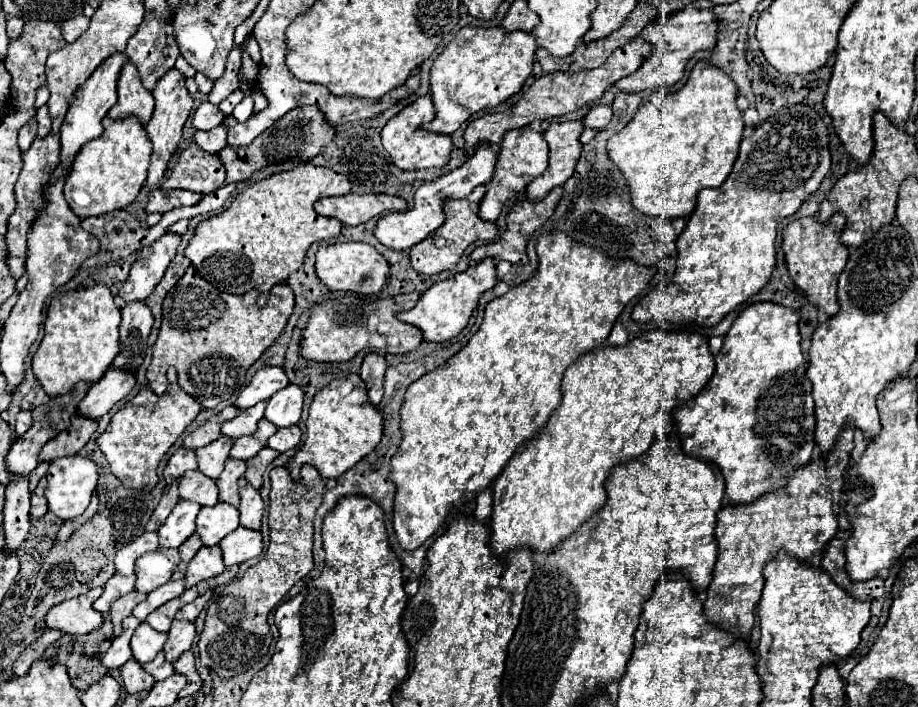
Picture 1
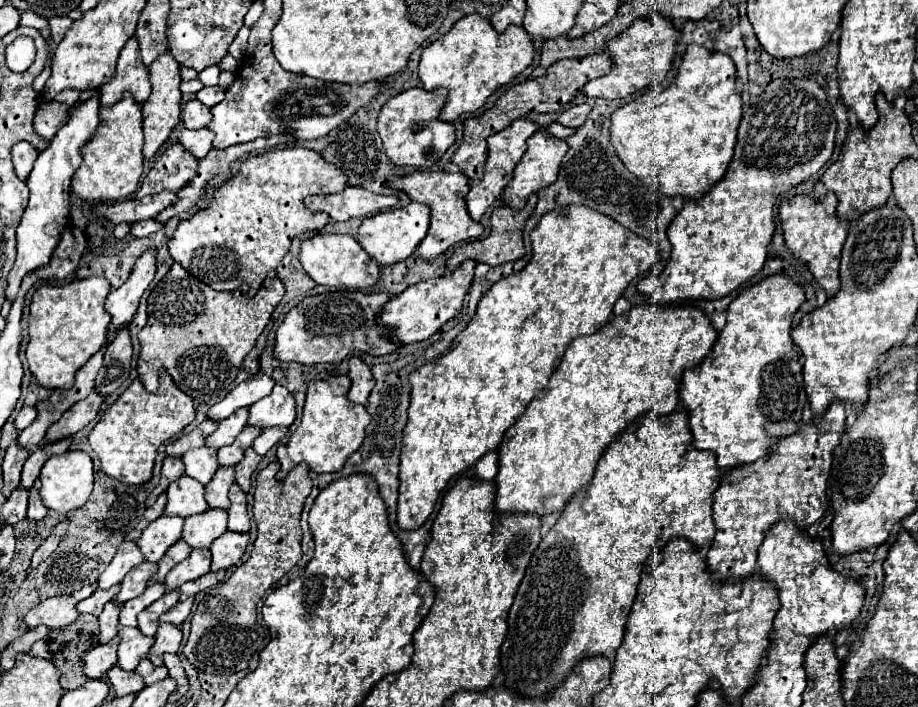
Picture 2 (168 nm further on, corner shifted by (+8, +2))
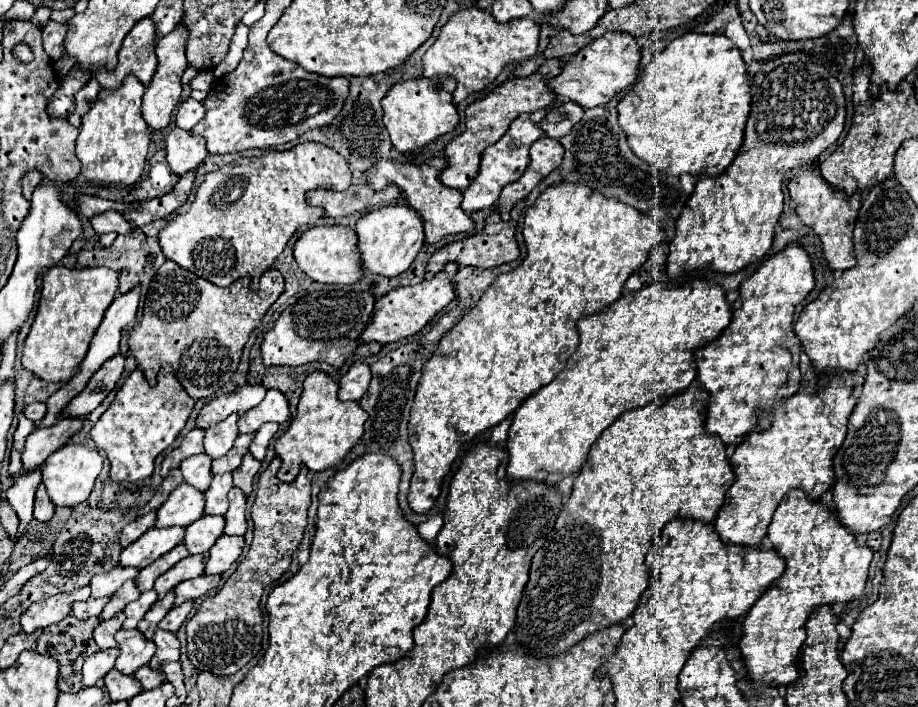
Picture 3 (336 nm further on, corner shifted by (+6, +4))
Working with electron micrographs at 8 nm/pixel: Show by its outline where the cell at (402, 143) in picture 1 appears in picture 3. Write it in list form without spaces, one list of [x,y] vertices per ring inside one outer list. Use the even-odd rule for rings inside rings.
[[[449,76],[415,78],[393,86],[383,98],[383,124],[395,150],[403,156],[417,156],[425,146],[451,134],[459,124],[459,114],[451,102],[455,80]]]

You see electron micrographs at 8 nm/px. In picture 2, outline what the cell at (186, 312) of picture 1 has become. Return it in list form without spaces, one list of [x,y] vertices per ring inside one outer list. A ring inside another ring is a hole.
[[[173,264],[149,294],[149,320],[139,332],[141,354],[137,370],[143,386],[155,392],[157,370],[163,366],[179,390],[189,394],[197,404],[205,402],[211,406],[223,400],[233,388],[243,358],[255,346],[283,294],[285,288],[275,276],[265,278],[253,298],[247,298],[241,288],[235,292],[217,292],[187,274],[179,264]]]

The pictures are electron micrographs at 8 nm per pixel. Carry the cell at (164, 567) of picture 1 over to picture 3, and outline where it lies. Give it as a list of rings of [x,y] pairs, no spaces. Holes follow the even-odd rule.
[[[127,580],[117,592],[115,592],[115,596],[109,600],[109,604],[103,608],[103,620],[107,620],[107,618],[113,618],[117,612],[121,612],[129,602],[133,602],[133,600],[137,600],[141,596],[141,590],[137,588],[137,584],[133,582],[133,580]]]

